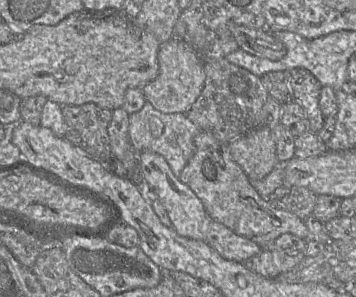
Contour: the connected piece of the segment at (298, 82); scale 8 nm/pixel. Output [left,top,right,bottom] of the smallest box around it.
[288,68,325,133]

